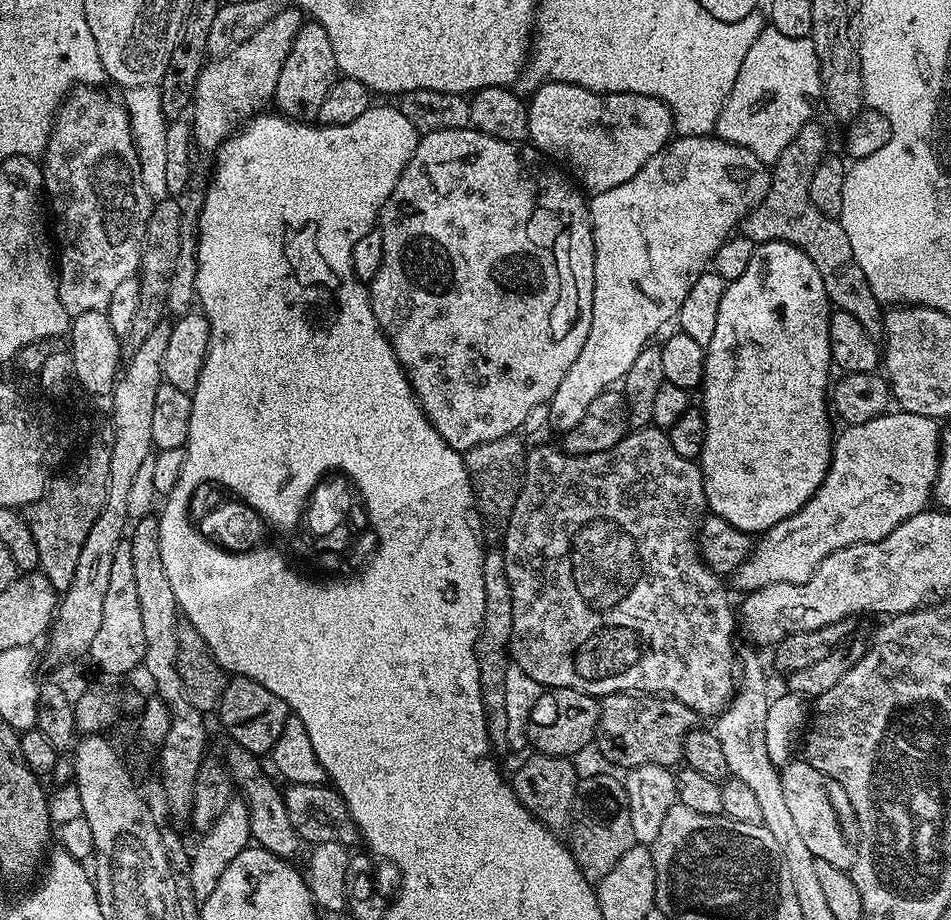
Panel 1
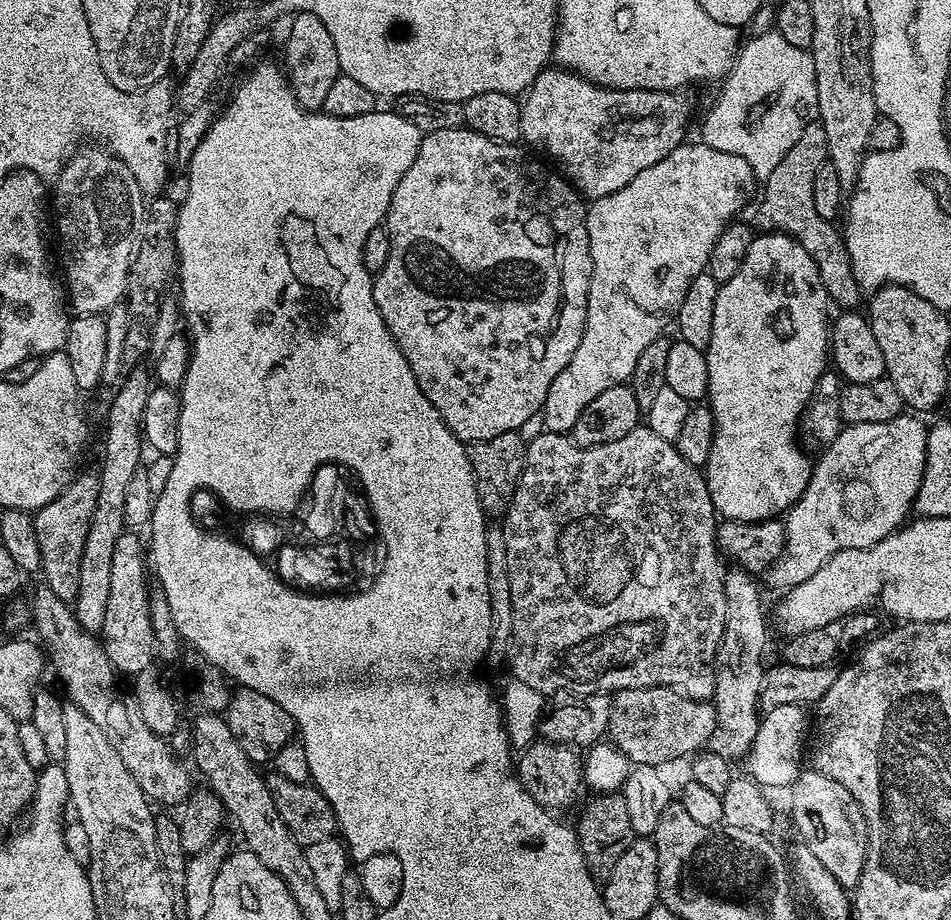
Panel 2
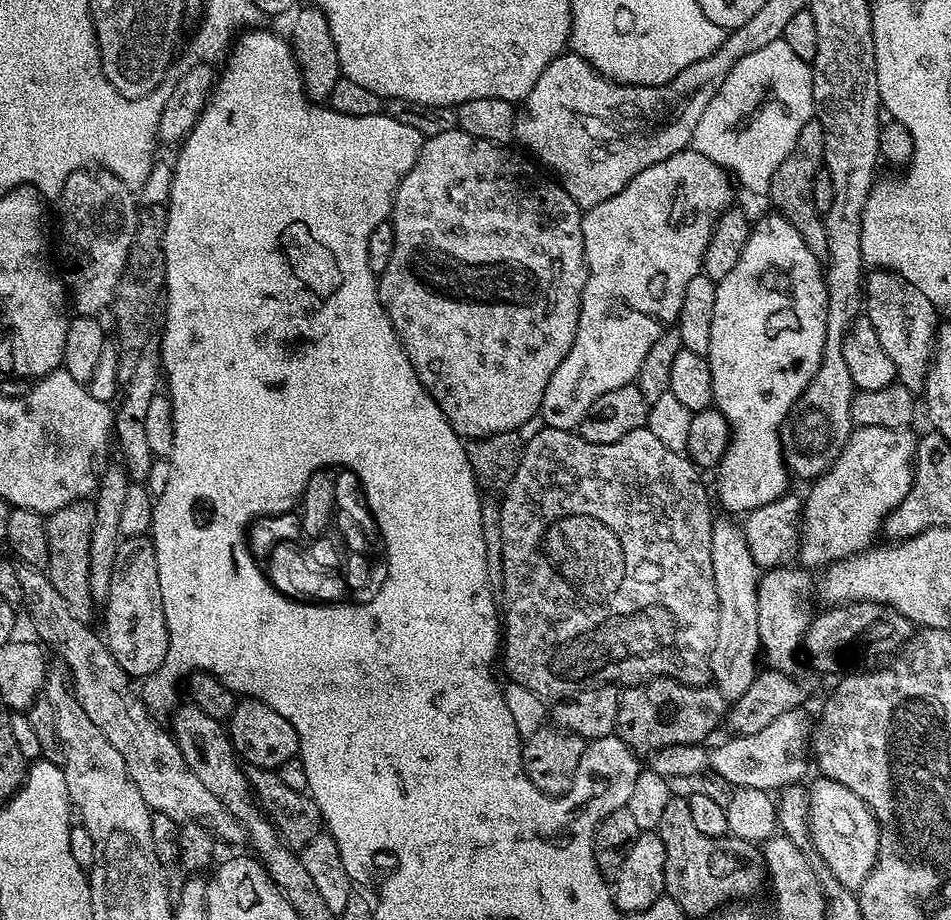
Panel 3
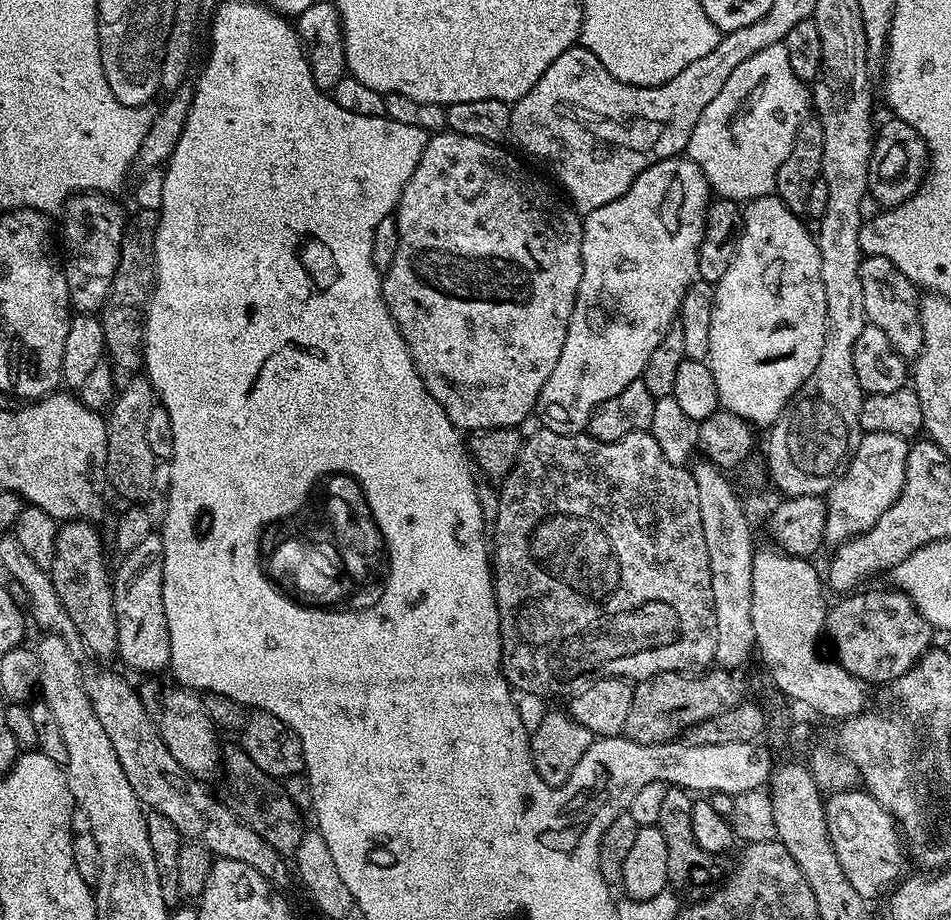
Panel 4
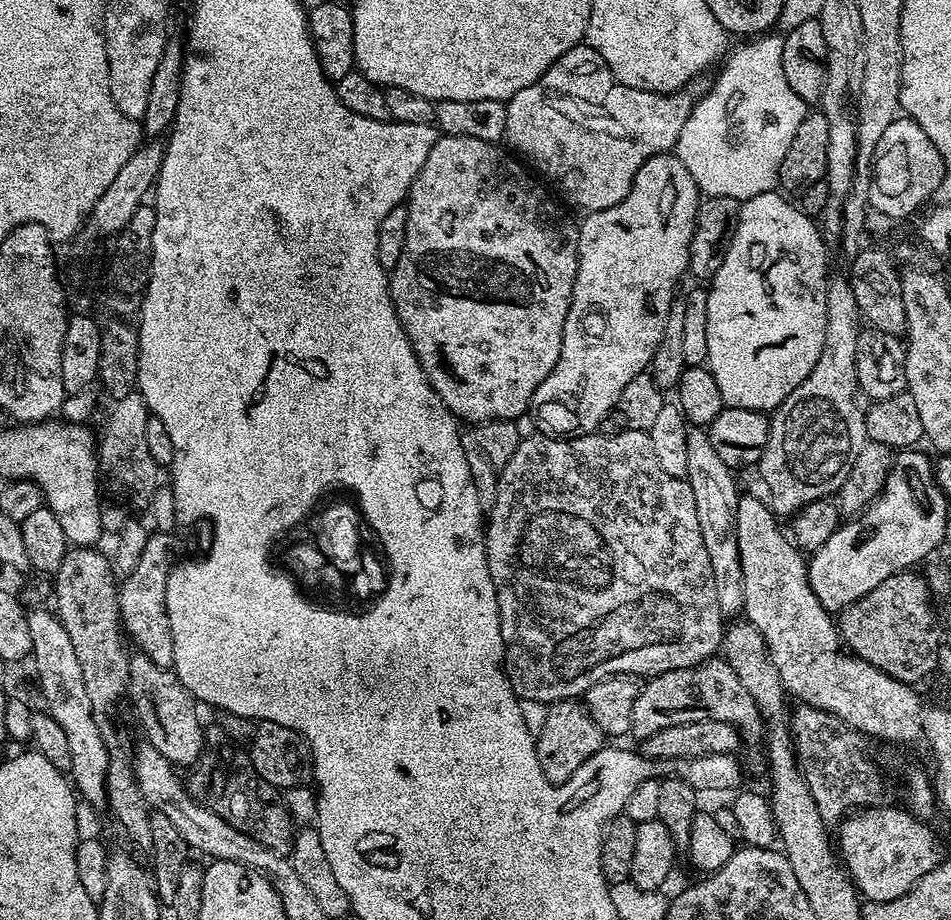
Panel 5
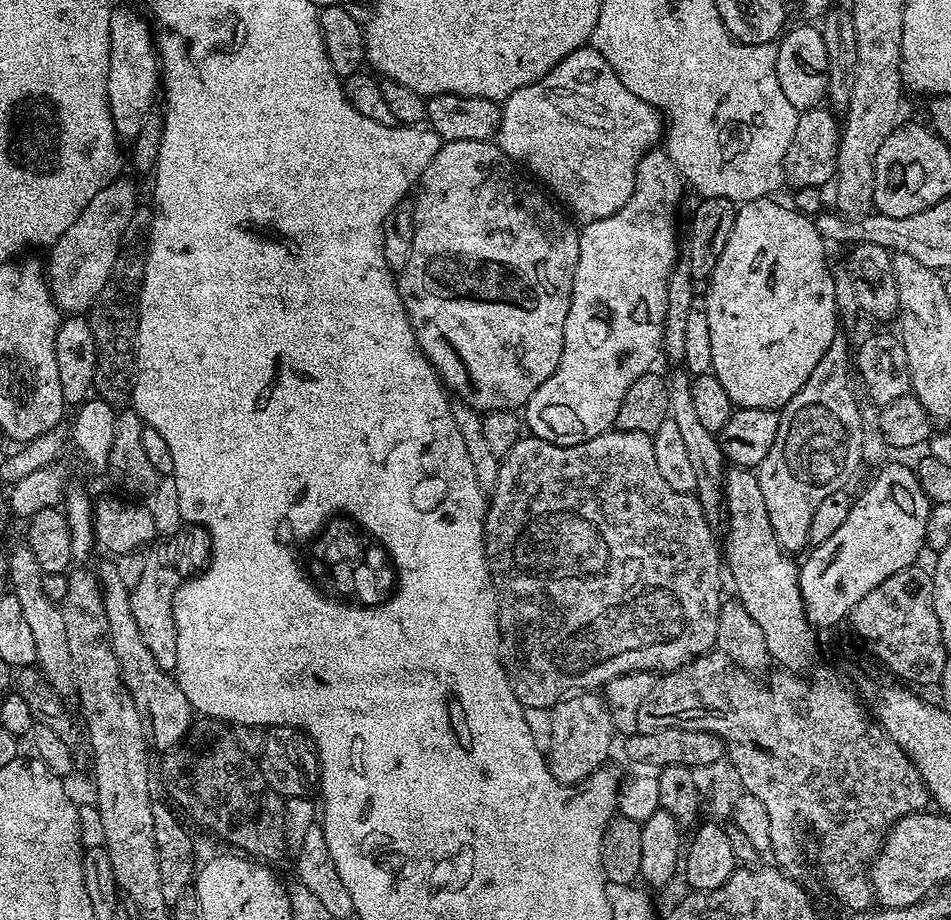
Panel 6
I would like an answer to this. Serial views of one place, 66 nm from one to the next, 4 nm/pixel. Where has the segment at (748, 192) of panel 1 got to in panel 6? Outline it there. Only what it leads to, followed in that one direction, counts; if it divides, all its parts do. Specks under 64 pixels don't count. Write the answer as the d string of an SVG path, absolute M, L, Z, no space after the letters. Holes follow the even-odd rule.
M653 150L644 153L644 157L636 167L636 181L634 182L634 194L630 194L630 202L622 206L614 214L610 214L601 220L589 220L579 229L580 245L578 246L578 266L574 274L574 286L570 298L570 310L566 314L564 323L564 341L562 342L562 358L558 362L558 370L534 390L532 397L522 409L522 420L527 431L539 440L545 440L558 446L574 446L586 442L590 438L598 438L602 433L609 431L615 425L618 418L618 406L622 406L622 398L626 398L626 390L642 378L642 374L653 371L652 363L662 352L662 341L664 338L664 315L666 314L666 282L671 272L672 264L676 259L676 210L680 204L680 184L682 188L682 177L672 165L672 157L663 150Z

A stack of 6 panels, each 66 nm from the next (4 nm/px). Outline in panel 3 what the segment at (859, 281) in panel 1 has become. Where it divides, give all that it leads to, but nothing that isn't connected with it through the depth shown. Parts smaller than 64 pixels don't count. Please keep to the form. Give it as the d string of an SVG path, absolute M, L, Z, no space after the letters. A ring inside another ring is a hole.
M815 118L805 120L802 134L798 134L798 142L794 146L794 150L786 158L786 162L782 162L782 166L778 166L778 170L774 170L772 185L768 187L766 193L767 199L772 199L772 204L776 207L773 209L779 215L786 217L790 226L794 226L794 230L798 230L798 234L802 234L806 246L810 246L810 250L821 258L827 257L828 247L826 246L824 217L814 206L814 178L822 171L823 163L822 126Z

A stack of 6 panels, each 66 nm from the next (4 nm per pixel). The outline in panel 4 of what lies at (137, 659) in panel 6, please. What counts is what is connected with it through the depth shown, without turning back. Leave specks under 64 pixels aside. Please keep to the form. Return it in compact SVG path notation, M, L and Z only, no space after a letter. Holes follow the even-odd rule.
M148 684L142 688L142 696L146 710L155 713L156 703L160 700L160 716L155 717L157 728L160 730L162 742L166 742L166 750L174 754L178 766L182 766L189 774L197 778L205 778L212 771L219 769L222 764L222 740L219 740L218 729L208 717L204 701L195 691L183 686L160 688L156 684Z

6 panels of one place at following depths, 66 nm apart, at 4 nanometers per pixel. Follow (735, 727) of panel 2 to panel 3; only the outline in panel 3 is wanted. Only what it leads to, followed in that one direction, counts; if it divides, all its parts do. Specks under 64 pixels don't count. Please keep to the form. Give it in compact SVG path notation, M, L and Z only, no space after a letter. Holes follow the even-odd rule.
M720 518L713 519L712 533L710 534L710 558L714 562L714 590L718 590L718 642L714 642L714 650L710 654L710 670L712 671L712 680L715 687L720 689L720 693L725 698L725 701L733 702L739 699L742 694L746 694L746 690L750 690L750 682L754 682L758 671L756 659L761 659L762 653L760 650L760 639L758 638L758 590L760 589L760 577L762 569L754 562L754 558L750 554L750 546L746 546L746 538L744 537L744 529L739 523L736 524L735 519L726 518L730 520L720 520Z

